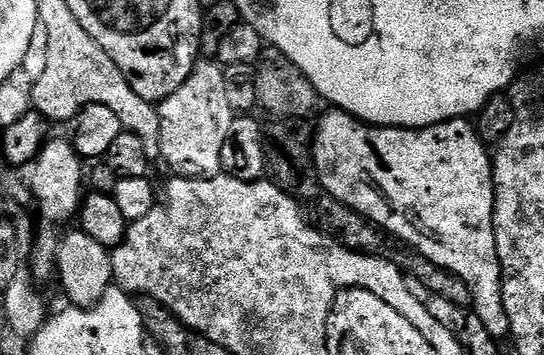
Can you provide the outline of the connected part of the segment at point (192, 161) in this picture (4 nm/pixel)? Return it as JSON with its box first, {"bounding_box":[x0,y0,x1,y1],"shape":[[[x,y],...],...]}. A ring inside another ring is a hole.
{"bounding_box":[159,58,233,180],"shape":[[[203,58],[185,78],[185,82],[159,105],[159,155],[175,176],[190,180],[208,180],[223,172],[221,146],[233,113],[225,95],[223,68],[214,59]]]}

